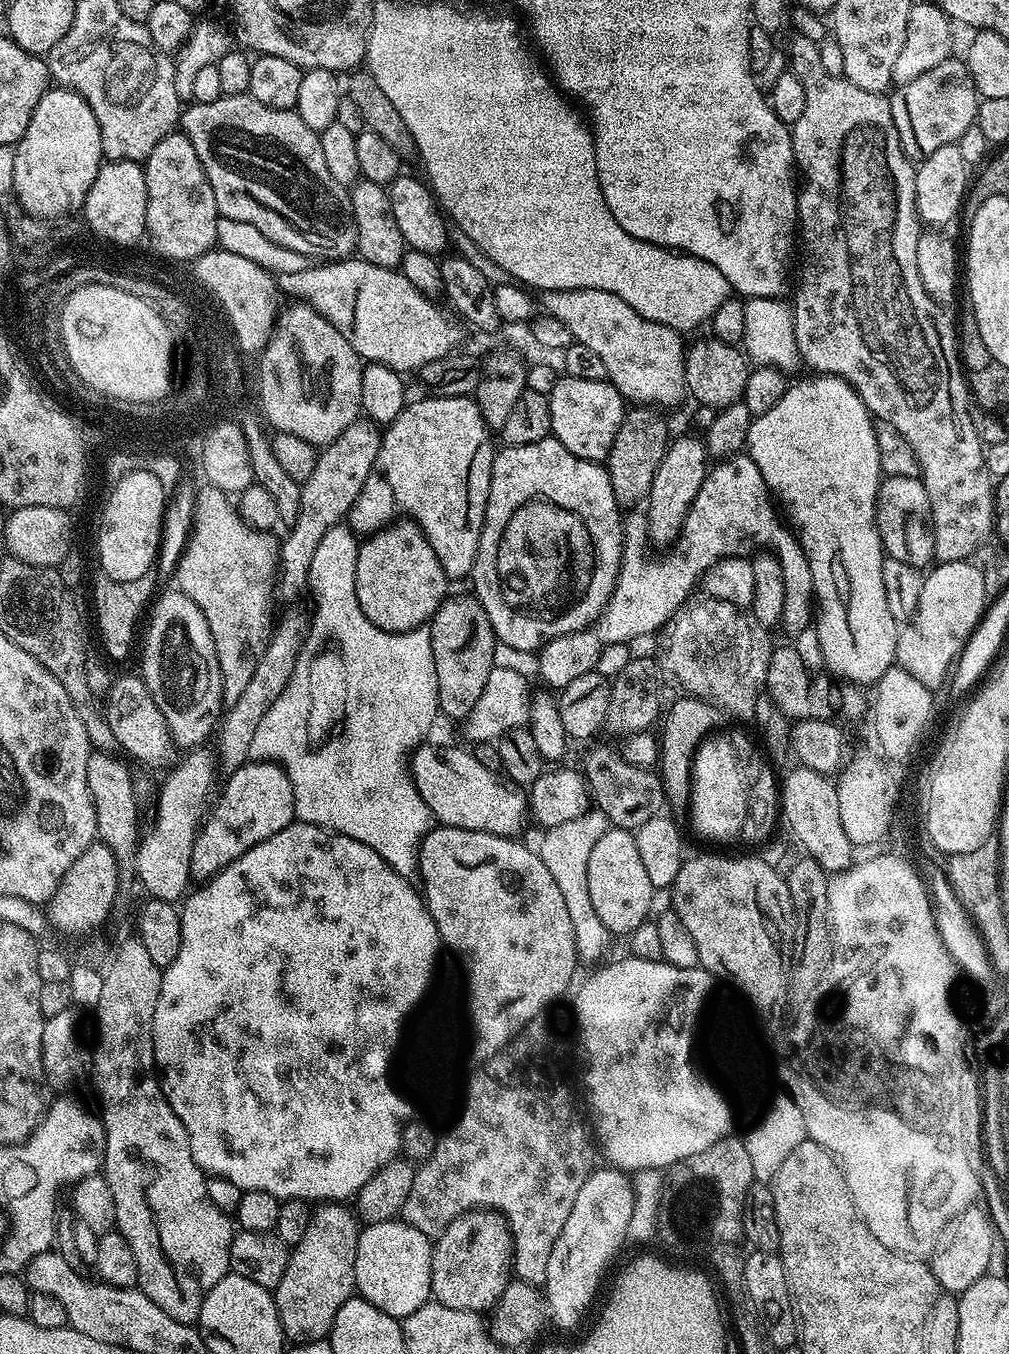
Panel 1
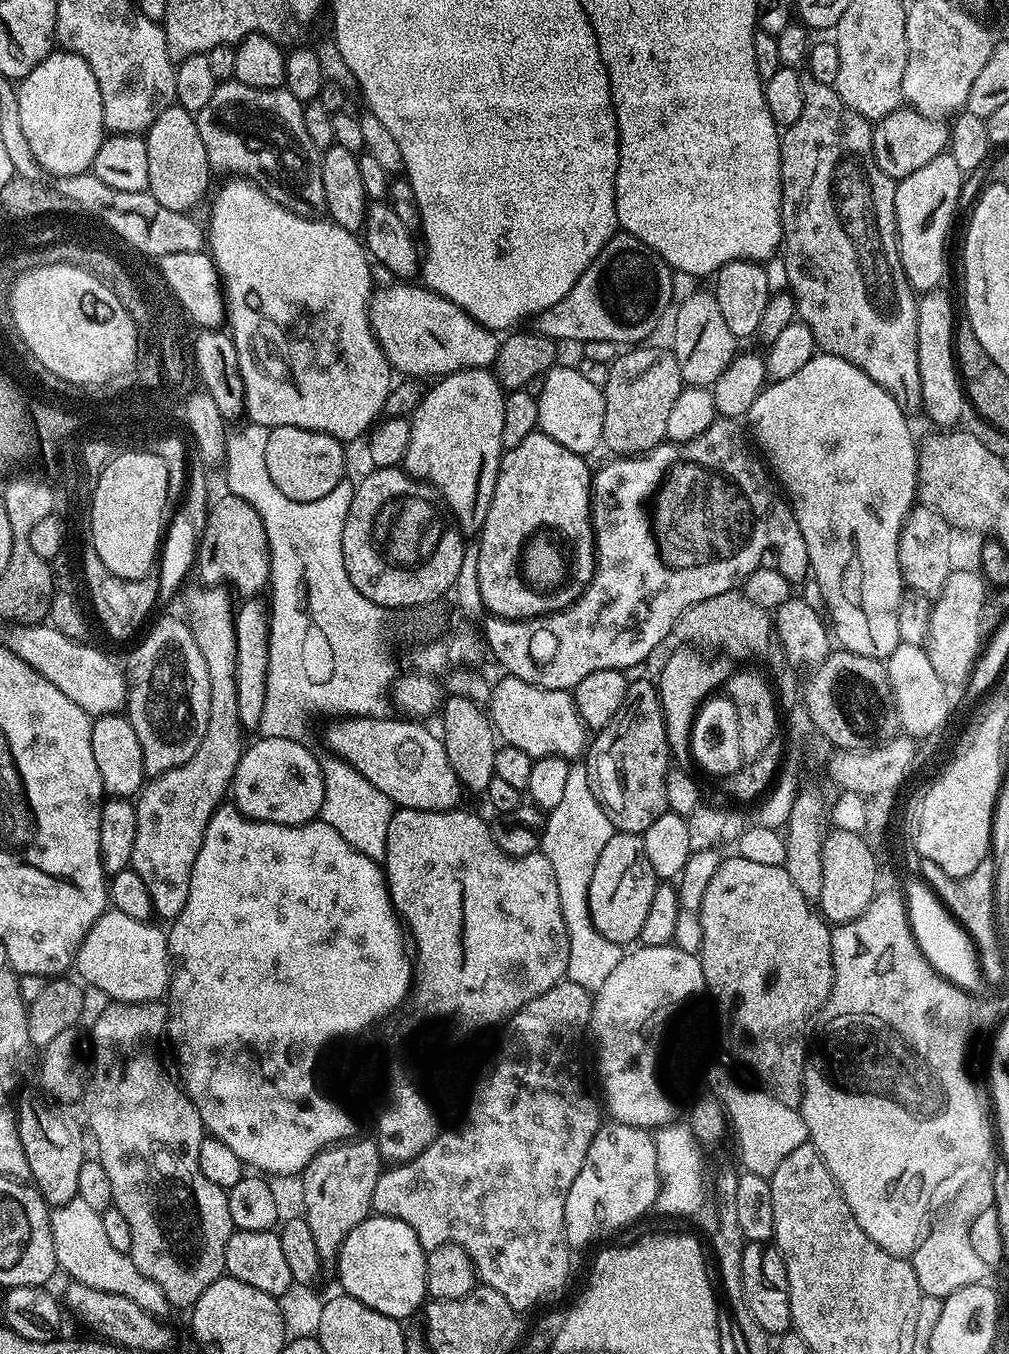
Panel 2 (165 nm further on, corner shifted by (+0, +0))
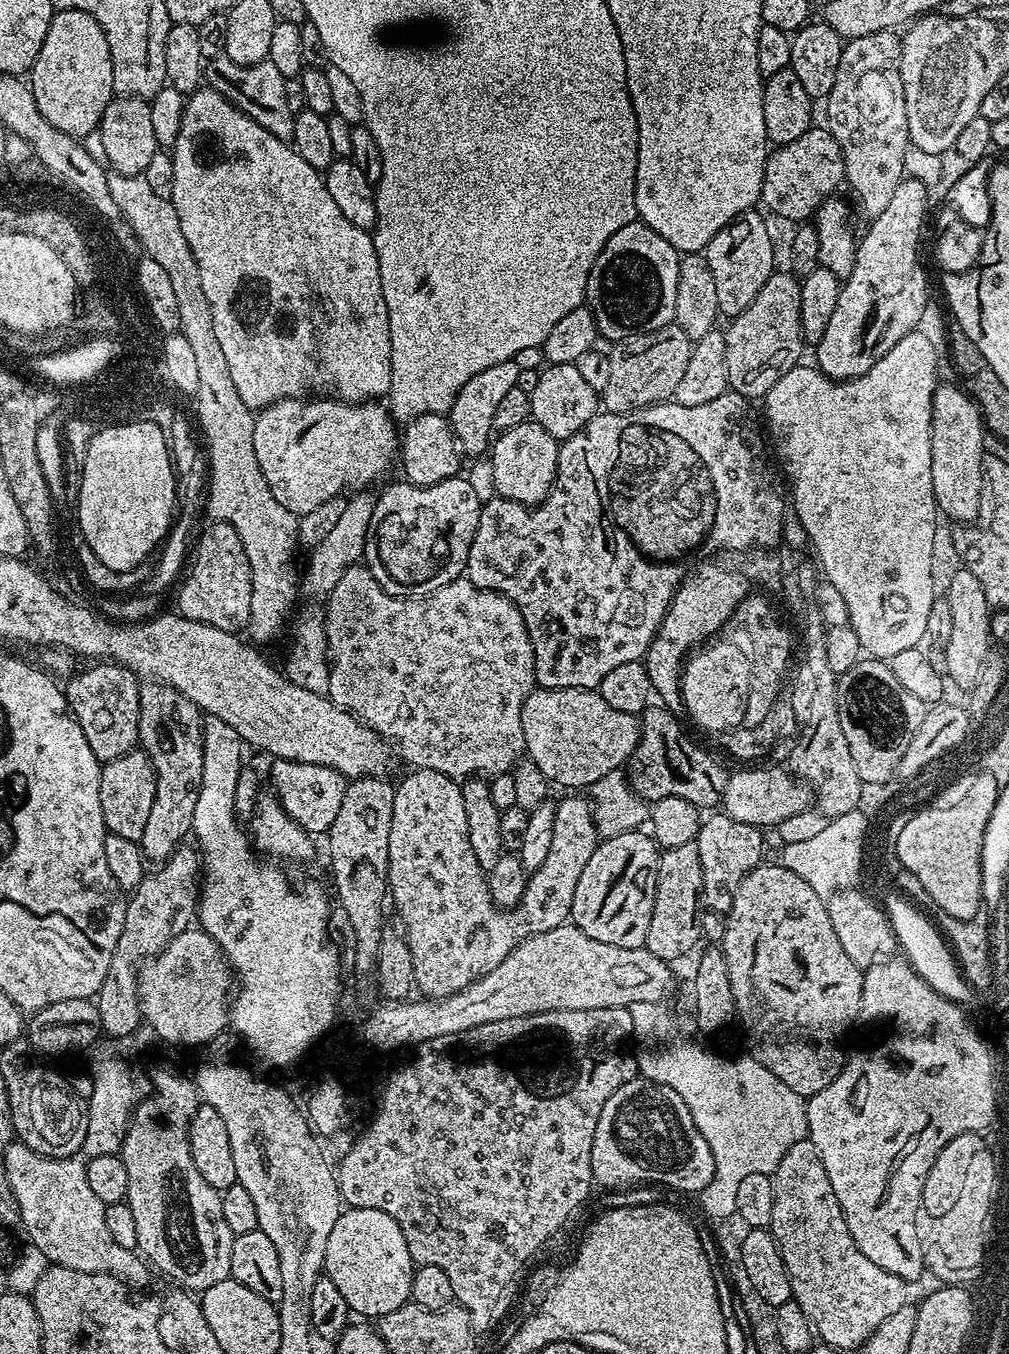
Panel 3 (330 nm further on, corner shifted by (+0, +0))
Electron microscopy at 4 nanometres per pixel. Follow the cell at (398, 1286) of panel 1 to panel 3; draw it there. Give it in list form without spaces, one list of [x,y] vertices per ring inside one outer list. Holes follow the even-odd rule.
[[[369,1208],[341,1211],[326,1242],[324,1272],[334,1282],[334,1286],[338,1286],[338,1294],[346,1298],[353,1313],[361,1312],[364,1318],[379,1318],[409,1303],[413,1271],[406,1238],[402,1238],[402,1230],[398,1222],[390,1218],[390,1214]]]

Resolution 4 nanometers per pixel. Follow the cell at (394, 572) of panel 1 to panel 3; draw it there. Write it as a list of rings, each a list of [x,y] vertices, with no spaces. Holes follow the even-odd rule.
[[[457,474],[437,484],[392,484],[375,497],[362,560],[391,596],[429,596],[465,575],[482,496],[462,477]]]

